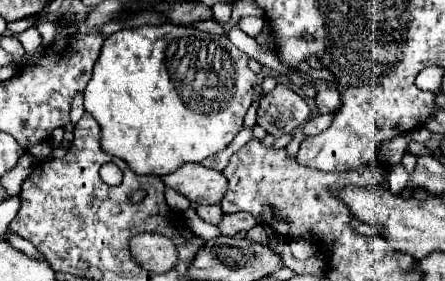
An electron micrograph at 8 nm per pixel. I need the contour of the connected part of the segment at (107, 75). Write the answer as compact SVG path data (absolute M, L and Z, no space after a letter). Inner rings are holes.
M171 23L159 25L159 27L145 25L145 27L137 27L137 29L123 29L123 31L109 35L107 41L103 43L101 55L93 67L93 77L85 89L85 111L89 111L101 125L103 151L113 157L123 159L131 169L135 169L137 175L159 175L159 177L177 171L183 163L199 163L205 157L223 151L235 139L235 135L241 131L243 117L245 117L249 105L253 103L253 97L257 95L257 75L249 69L247 61L249 61L249 55L239 51L229 41L227 35L213 35L213 33L203 35L203 31L197 31L197 29L185 27L185 25L171 25Z

